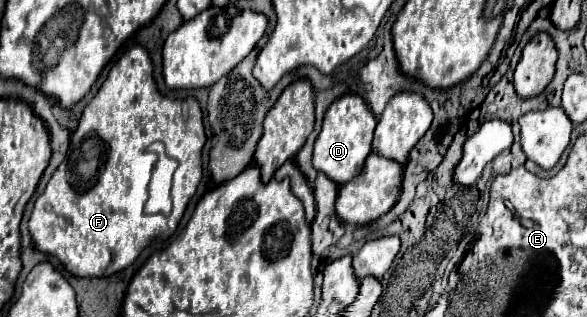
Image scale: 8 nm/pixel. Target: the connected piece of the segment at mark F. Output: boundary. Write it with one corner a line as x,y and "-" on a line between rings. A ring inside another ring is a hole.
142,45
132,47
112,65
100,91
86,105
80,125
72,133
68,157
54,171
44,193
34,203
28,229
36,249
58,257
64,269
76,277
108,277
112,273
126,269
128,265
134,263
134,259
152,239
168,239
176,231
178,221
202,177
200,151
204,143
206,135
198,101
192,97
180,101
160,95
152,77
152,61
148,57
148,51
-
154,141
164,141
166,153
178,161
172,191
174,207
168,217
144,213
144,203
148,199
150,169
154,167
152,153
146,153
146,149

